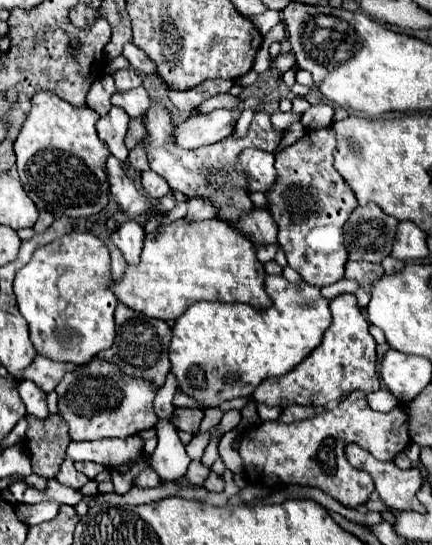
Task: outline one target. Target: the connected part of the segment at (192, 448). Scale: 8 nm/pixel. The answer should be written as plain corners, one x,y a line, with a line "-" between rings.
206,431
206,433
198,433
198,435
194,435
192,441
186,445
186,453
188,453
188,457
190,457
190,459
200,459
200,457
202,457
202,451
208,447
208,443
210,443
212,437
220,439
220,437
218,437
216,433
212,433
212,431

